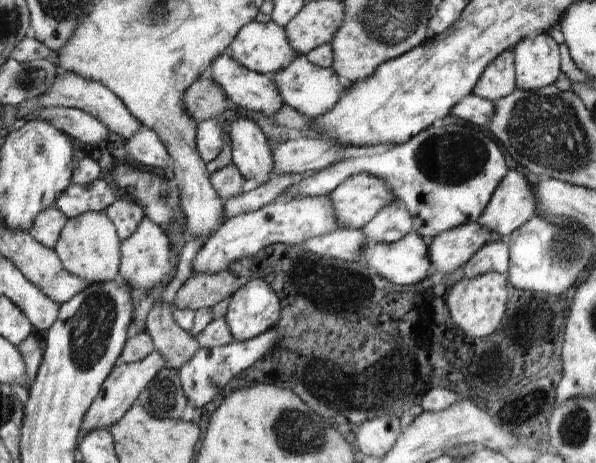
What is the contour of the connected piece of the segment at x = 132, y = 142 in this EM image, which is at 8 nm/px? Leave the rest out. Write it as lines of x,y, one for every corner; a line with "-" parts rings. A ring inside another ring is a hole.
144,124
126,141
125,150
135,162
149,168
167,169
171,160
167,146
153,129

